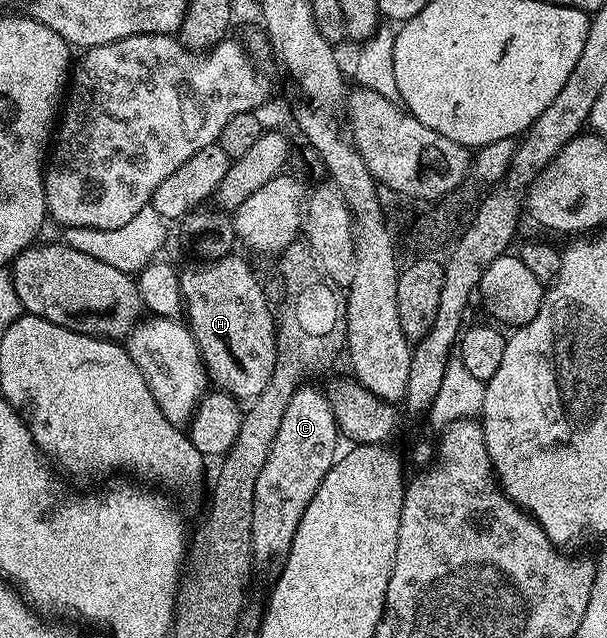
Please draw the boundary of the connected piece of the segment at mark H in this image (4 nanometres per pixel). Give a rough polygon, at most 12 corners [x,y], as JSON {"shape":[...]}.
{"shape":[[237,255],[179,273],[212,387],[271,382],[277,325]]}

